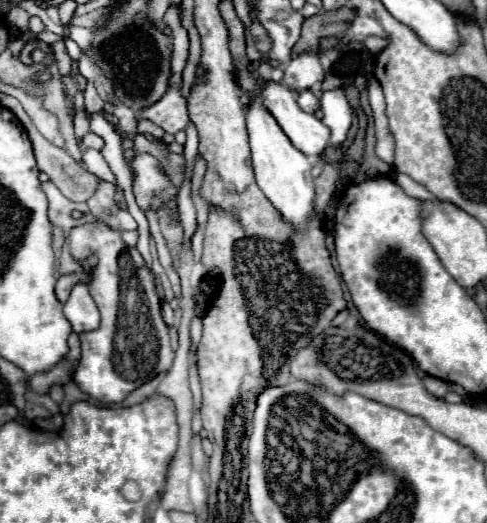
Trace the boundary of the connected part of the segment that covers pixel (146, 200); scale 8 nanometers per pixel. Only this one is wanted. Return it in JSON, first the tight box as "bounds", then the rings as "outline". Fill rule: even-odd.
{"bounds":[129,155,177,211],"outline":[[[137,155],[129,167],[137,175],[133,179],[133,191],[135,191],[137,203],[143,211],[159,209],[159,207],[163,207],[163,199],[171,199],[173,195],[177,195],[177,189],[165,177],[165,173],[155,157]]]}

